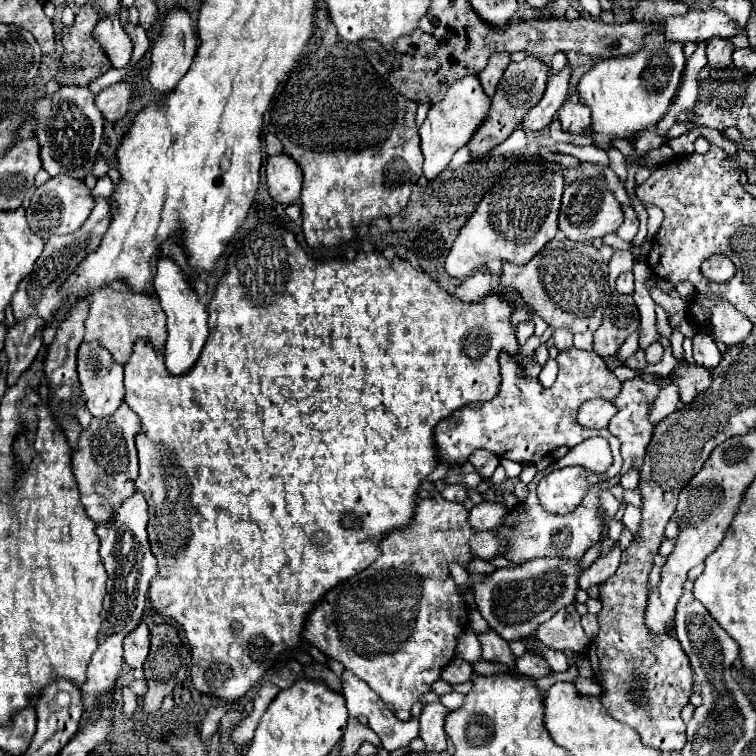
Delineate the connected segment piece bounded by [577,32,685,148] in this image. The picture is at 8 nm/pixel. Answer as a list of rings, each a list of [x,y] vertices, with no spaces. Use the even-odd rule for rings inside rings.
[[[651,32],[639,52],[601,60],[589,72],[585,72],[577,84],[577,92],[583,104],[587,104],[593,112],[591,124],[595,130],[595,144],[605,148],[609,146],[611,136],[629,138],[655,126],[675,96],[683,68],[683,44],[671,44],[671,40],[663,40],[663,32]]]

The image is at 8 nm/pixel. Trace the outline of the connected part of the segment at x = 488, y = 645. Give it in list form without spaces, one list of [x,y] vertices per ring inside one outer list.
[[[491,628],[491,632],[483,632],[483,636],[479,636],[479,642],[481,642],[485,660],[515,666],[515,656],[509,650],[509,642],[503,640],[493,628]]]

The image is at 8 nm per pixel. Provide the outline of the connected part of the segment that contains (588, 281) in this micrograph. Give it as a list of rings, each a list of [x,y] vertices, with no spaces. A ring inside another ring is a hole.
[[[553,238],[527,264],[503,264],[501,286],[515,290],[523,304],[541,316],[549,326],[565,326],[573,334],[595,332],[601,324],[603,308],[611,296],[607,282],[607,262],[593,244],[579,244],[567,238]]]

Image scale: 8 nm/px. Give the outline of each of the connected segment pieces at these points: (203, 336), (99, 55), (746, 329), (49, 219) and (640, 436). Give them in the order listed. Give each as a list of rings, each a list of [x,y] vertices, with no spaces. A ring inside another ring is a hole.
[[[161,256],[159,264],[157,264],[157,276],[155,276],[155,292],[161,300],[161,306],[167,314],[167,344],[165,344],[165,362],[167,362],[167,370],[175,376],[191,370],[191,366],[197,362],[203,344],[209,336],[209,328],[207,328],[207,308],[205,304],[201,304],[201,298],[197,296],[195,288],[189,284],[189,280],[185,278],[185,274],[181,272],[181,268],[169,258],[169,256]]]
[[[75,6],[75,20],[71,26],[63,26],[61,28],[61,66],[57,68],[57,82],[61,86],[87,86],[91,80],[99,78],[101,74],[105,74],[111,68],[111,62],[105,54],[105,50],[99,46],[99,42],[95,42],[93,38],[93,28],[99,22],[99,12],[95,12],[95,8],[91,6]]]
[[[711,296],[711,300],[715,304],[713,316],[709,320],[713,328],[713,338],[723,340],[727,346],[743,342],[751,334],[751,322],[723,296]]]
[[[55,176],[49,178],[43,186],[39,186],[31,198],[31,204],[27,208],[27,222],[29,228],[43,240],[47,240],[51,234],[71,234],[77,228],[83,226],[83,222],[89,218],[91,210],[93,210],[93,196],[91,190],[69,176]]]
[[[633,378],[623,382],[623,388],[619,392],[619,396],[613,400],[613,404],[619,408],[619,412],[609,420],[607,430],[619,438],[621,442],[621,456],[623,456],[623,466],[621,466],[621,474],[625,474],[629,468],[641,468],[643,464],[643,456],[645,456],[645,448],[651,440],[653,434],[653,424],[649,422],[649,402],[657,396],[659,386],[653,382],[643,382],[641,378]]]

